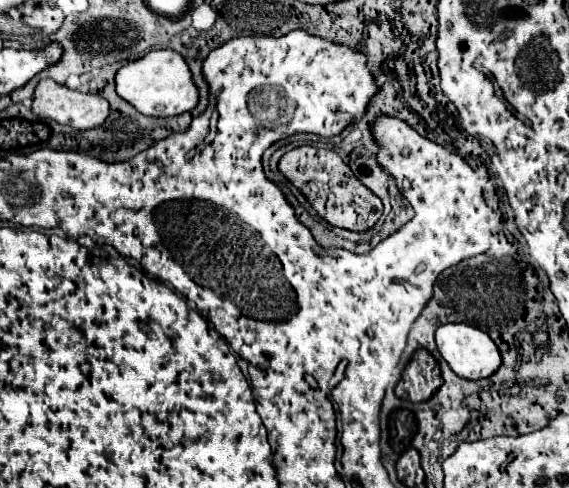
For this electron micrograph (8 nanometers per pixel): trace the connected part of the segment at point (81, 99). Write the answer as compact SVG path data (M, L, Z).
M42 79L42 81L36 85L32 111L34 111L34 115L38 115L40 119L52 119L52 121L56 121L56 123L60 123L60 125L70 125L70 127L74 127L74 129L96 129L96 127L100 127L100 123L104 123L104 119L108 119L108 115L110 115L108 101L106 101L104 97L68 89L66 85L60 85L60 83L52 81L52 79Z

